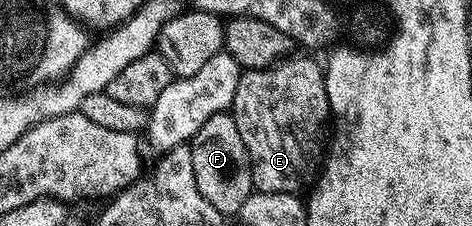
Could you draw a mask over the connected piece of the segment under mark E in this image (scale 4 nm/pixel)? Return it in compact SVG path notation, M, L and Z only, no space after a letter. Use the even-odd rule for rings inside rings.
M299 53L292 54L290 57L284 57L278 63L272 63L270 67L262 67L256 71L247 69L242 72L237 81L237 93L233 104L233 114L237 121L237 129L241 129L241 141L245 141L245 149L251 158L251 185L255 191L264 191L265 193L289 193L290 195L302 192L314 184L325 158L325 144L329 139L329 120L332 118L329 97L327 96L327 77L324 68L315 59L310 59L310 54Z

